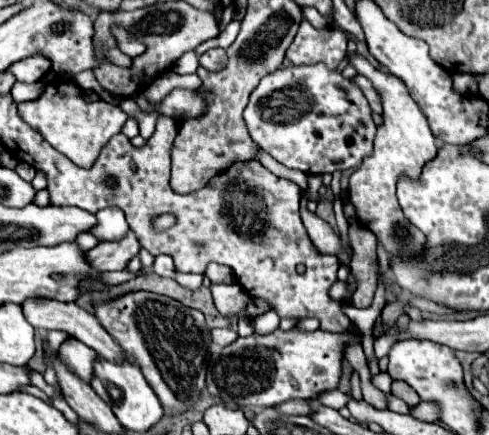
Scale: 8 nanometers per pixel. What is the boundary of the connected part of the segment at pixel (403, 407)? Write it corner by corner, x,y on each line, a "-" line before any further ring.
390,394
387,398
388,409
400,414
409,414
411,409
410,407
401,399

